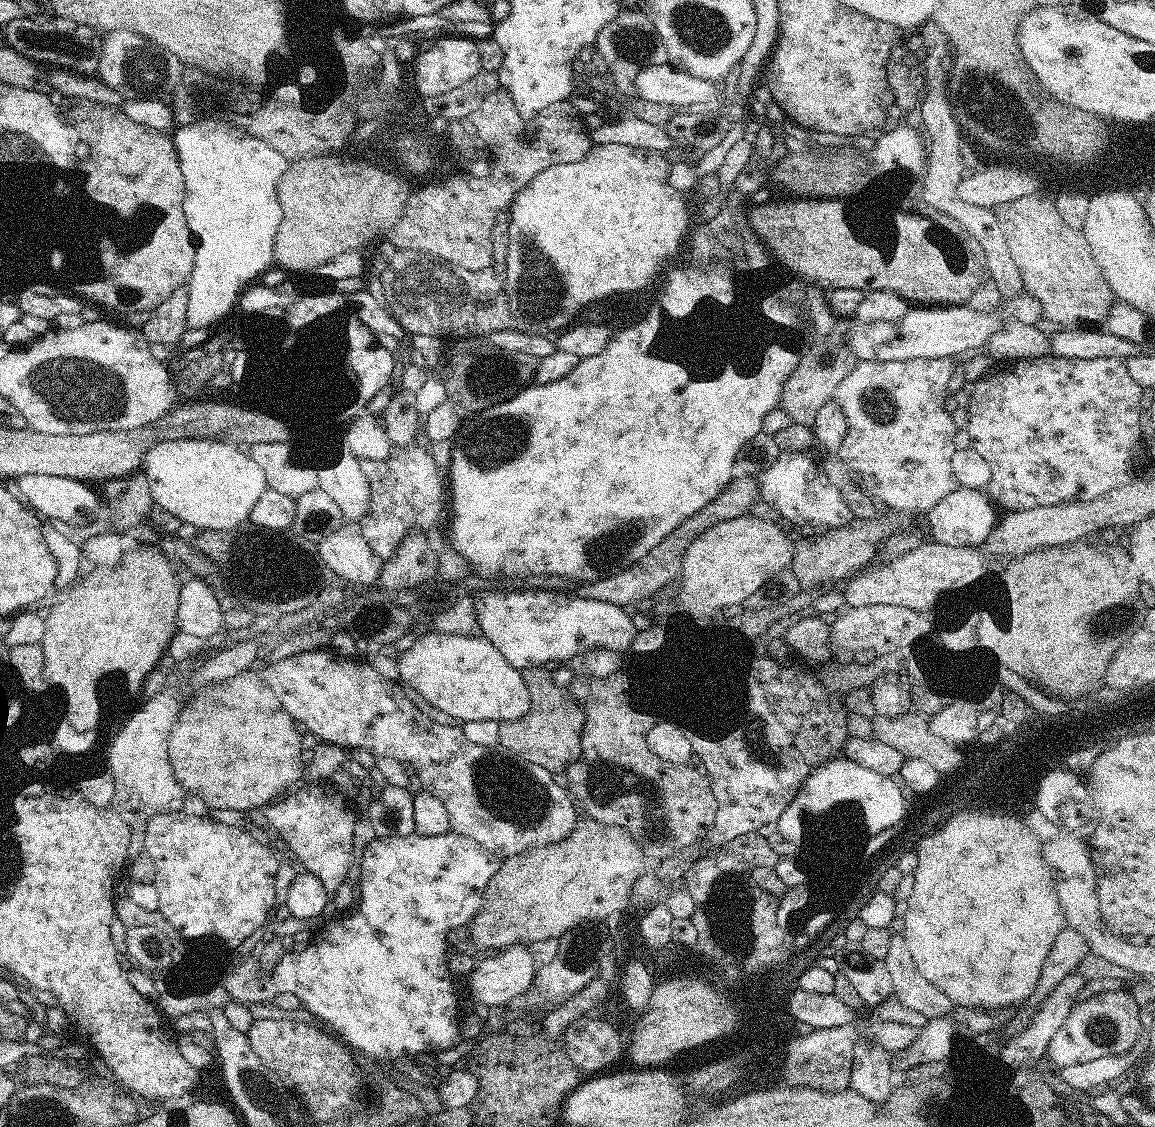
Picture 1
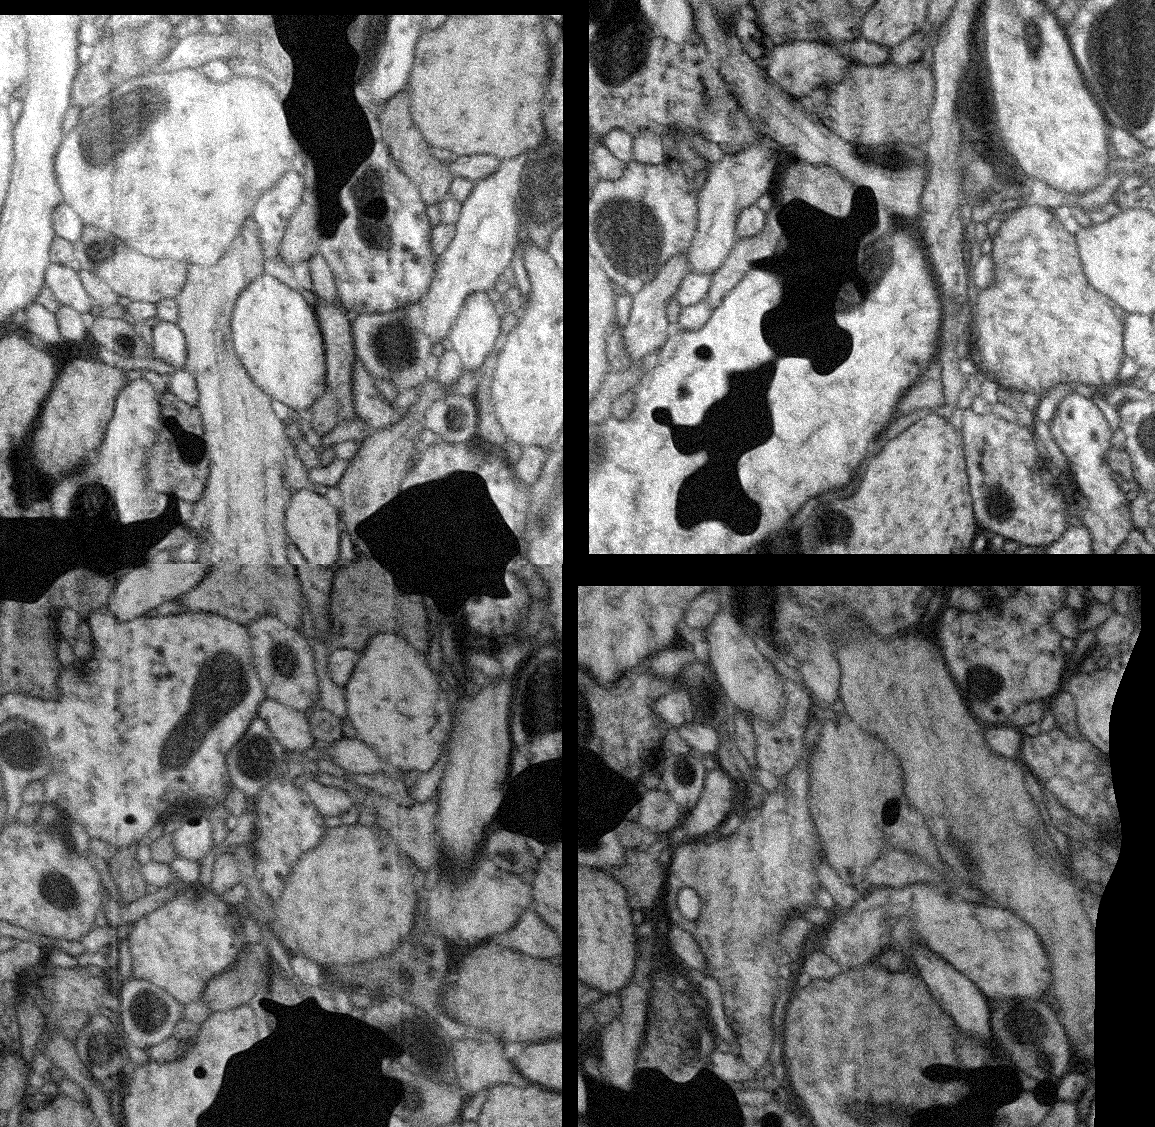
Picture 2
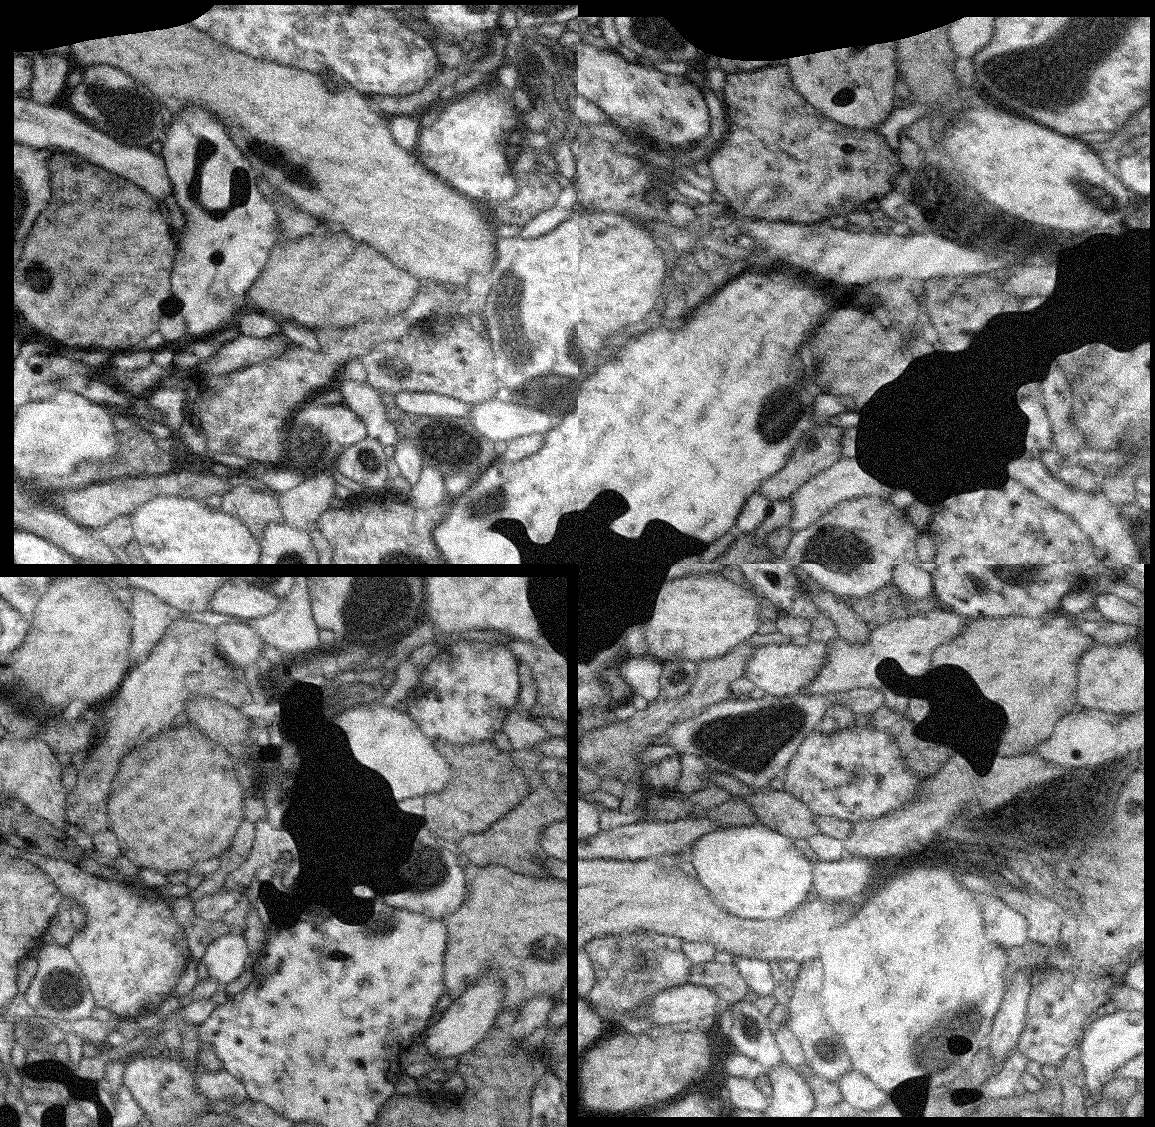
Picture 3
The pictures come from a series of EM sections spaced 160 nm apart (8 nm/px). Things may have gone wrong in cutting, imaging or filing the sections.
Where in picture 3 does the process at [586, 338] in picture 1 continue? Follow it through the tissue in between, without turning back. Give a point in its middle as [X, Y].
[496, 421]

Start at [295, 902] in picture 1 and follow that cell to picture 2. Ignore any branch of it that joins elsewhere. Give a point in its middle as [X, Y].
[192, 838]

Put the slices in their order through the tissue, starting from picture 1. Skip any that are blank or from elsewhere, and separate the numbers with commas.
1, 3, 2

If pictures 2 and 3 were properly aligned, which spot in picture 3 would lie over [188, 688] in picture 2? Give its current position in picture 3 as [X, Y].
[381, 958]

